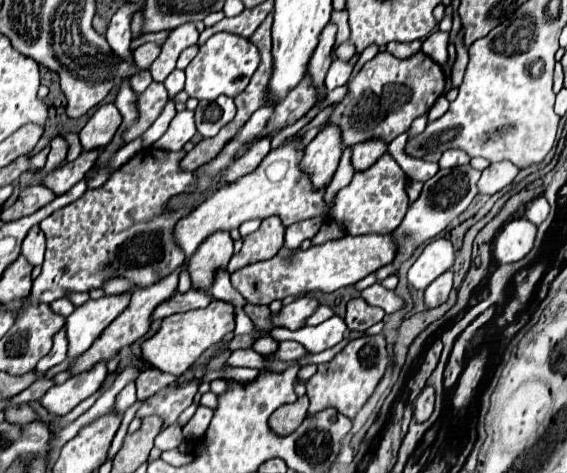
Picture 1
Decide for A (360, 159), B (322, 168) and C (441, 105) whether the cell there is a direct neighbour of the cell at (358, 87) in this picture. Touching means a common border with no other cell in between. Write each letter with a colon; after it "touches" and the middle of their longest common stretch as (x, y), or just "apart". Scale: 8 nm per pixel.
A: touches (369, 141)
B: touches (339, 133)
C: touches (434, 102)

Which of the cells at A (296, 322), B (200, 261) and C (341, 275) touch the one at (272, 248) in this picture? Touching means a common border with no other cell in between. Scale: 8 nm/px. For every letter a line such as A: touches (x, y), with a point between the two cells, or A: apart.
A: apart
B: touches (228, 261)
C: touches (255, 262)

